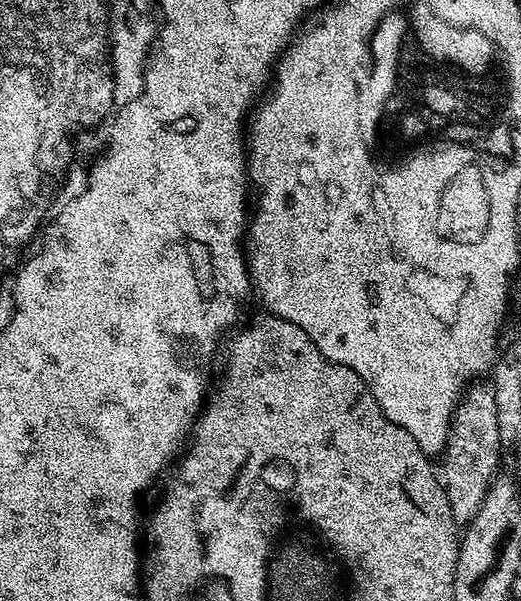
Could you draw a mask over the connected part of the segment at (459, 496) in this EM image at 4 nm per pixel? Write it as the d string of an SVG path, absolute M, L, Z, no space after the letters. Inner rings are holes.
M472 384L460 395L456 411L452 413L452 427L448 429L448 443L444 446L442 481L450 500L450 512L457 524L467 524L482 508L487 490L500 467L500 433L498 432L498 408L494 408L494 392L491 385Z

